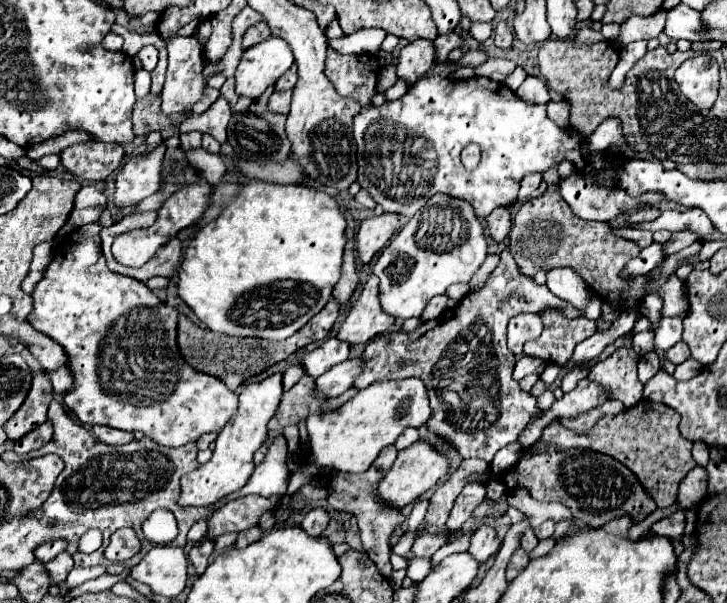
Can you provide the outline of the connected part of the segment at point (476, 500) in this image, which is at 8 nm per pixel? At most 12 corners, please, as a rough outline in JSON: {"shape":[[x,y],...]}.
{"shape":[[465,494],[455,500],[445,526],[459,530],[473,506],[479,506],[487,494]]}

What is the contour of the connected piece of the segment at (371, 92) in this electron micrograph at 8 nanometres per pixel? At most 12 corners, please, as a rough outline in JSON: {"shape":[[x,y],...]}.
{"shape":[[327,50],[325,76],[363,106],[375,96],[371,54]]}

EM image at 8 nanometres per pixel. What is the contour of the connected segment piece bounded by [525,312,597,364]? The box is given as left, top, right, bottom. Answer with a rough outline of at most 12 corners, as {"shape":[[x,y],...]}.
{"shape":[[545,312],[545,328],[525,354],[565,364],[575,346],[597,330],[589,318]]}

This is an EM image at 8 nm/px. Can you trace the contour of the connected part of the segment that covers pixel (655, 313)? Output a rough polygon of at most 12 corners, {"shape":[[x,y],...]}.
{"shape":[[645,296],[641,312],[649,318],[651,330],[663,318],[661,296]]}

